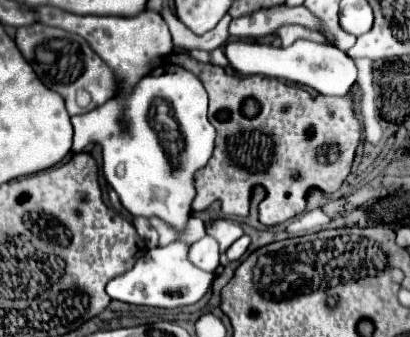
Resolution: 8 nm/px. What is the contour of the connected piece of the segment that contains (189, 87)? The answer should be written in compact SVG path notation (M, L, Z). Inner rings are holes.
M181 67L153 69L147 77L141 79L141 83L137 83L137 87L127 99L111 99L109 103L89 113L71 117L71 123L74 131L71 151L79 153L90 143L99 143L103 147L107 181L111 181L111 187L121 199L121 205L131 215L157 215L179 231L185 227L191 213L191 201L195 197L193 175L209 161L215 139L215 129L208 119L208 94L203 83L199 83L193 73ZM123 117L129 125L127 133L123 133L119 125L119 119Z

